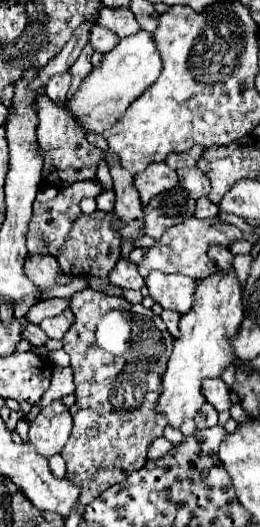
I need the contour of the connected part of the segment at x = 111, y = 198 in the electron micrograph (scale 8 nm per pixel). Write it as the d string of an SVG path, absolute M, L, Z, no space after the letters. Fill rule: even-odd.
M103 191L97 197L97 209L101 209L101 211L113 211L113 203L115 203L115 193L113 191Z

